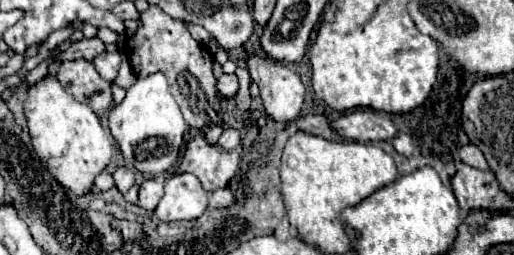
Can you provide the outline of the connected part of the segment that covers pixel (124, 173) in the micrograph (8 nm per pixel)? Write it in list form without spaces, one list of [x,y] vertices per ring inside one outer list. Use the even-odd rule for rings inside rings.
[[[120,167],[120,169],[116,169],[116,171],[112,173],[112,177],[114,177],[116,189],[118,189],[122,195],[134,185],[134,173],[132,173],[130,167]]]

